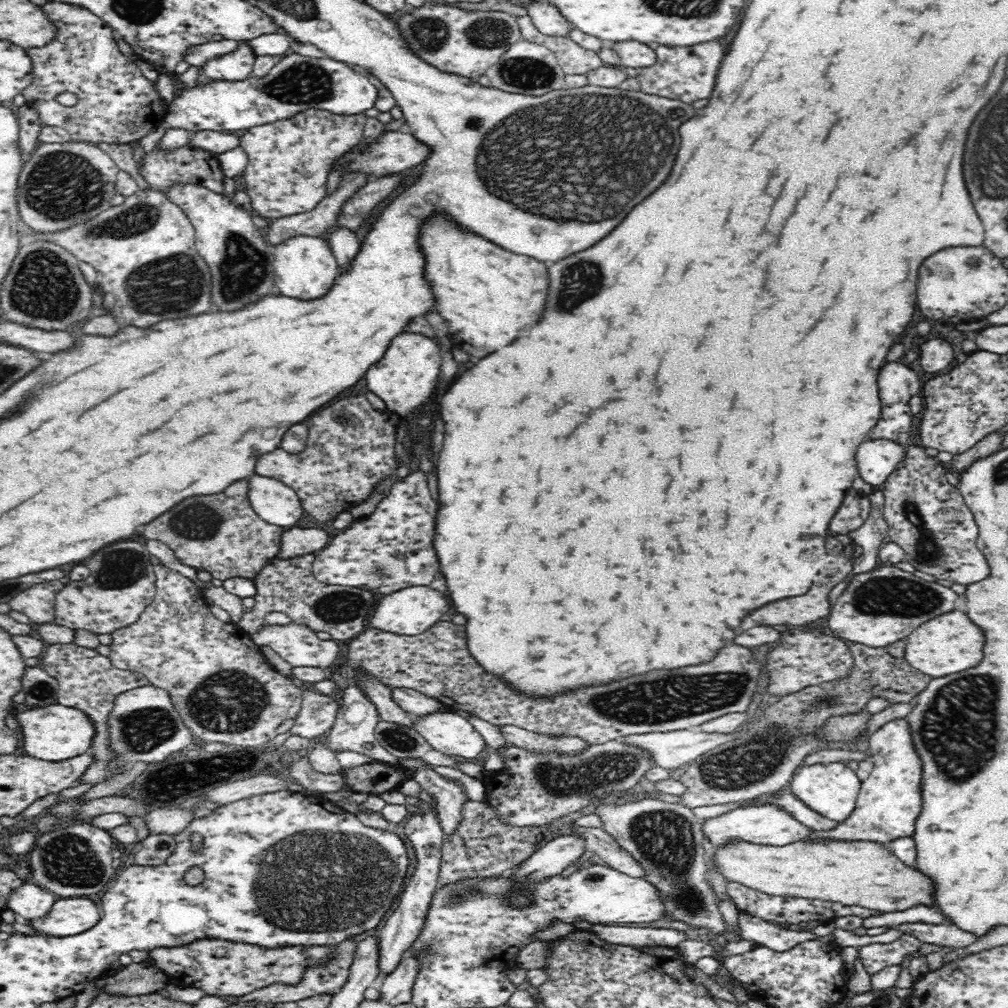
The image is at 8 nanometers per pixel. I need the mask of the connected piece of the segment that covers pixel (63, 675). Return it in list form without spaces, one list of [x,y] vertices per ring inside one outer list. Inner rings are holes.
[[[56,643],[47,644],[44,652],[39,657],[40,666],[48,675],[52,676],[59,685],[58,703],[64,707],[76,708],[84,712],[90,721],[94,723],[95,735],[90,746],[92,759],[90,766],[81,776],[82,784],[100,784],[116,774],[126,772],[128,767],[124,766],[117,771],[108,769],[108,762],[115,758],[115,753],[111,750],[108,736],[109,717],[114,709],[114,702],[119,695],[130,689],[150,685],[139,672],[122,670],[116,668],[107,656],[100,655],[96,649],[84,648],[76,643]]]

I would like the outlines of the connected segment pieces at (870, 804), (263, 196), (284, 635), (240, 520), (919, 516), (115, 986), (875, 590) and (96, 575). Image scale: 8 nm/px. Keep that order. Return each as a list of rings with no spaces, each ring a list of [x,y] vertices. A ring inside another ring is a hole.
[[[894,719],[883,724],[864,745],[874,768],[860,784],[855,810],[847,820],[839,822],[830,830],[812,831],[809,840],[869,840],[888,846],[889,842],[904,836],[912,837],[914,826],[922,811],[920,780],[922,780],[921,759],[914,749],[912,735],[906,719]]]
[[[308,109],[287,119],[261,124],[239,133],[240,146],[249,158],[244,169],[245,192],[252,199],[254,214],[264,218],[280,219],[283,217],[311,212],[326,196],[326,181],[332,164],[352,152],[363,140],[363,126],[366,122],[364,113],[356,115],[337,115],[327,110]]]
[[[293,621],[287,625],[264,625],[261,630],[251,634],[251,639],[260,647],[272,648],[276,654],[280,655],[280,658],[284,658],[293,668],[300,666],[328,668],[336,662],[340,650],[333,639],[321,640],[311,628],[303,624],[296,624]]]
[[[238,480],[220,494],[190,496],[138,530],[140,530],[138,534],[144,536],[146,540],[159,540],[168,545],[182,564],[206,570],[214,578],[223,581],[234,576],[254,578],[260,570],[272,563],[282,548],[282,534],[285,528],[267,523],[256,514],[248,500],[248,480]]]
[[[908,447],[904,456],[904,468],[892,472],[883,484],[883,517],[889,526],[887,540],[902,548],[905,552],[904,561],[910,562],[916,570],[932,574],[936,580],[950,580],[967,586],[984,580],[990,574],[990,568],[980,549],[976,548],[978,526],[974,524],[973,512],[966,506],[959,488],[948,483],[946,467],[938,458],[926,455],[920,447]]]
[[[149,962],[130,964],[112,975],[96,980],[96,988],[104,994],[117,994],[118,996],[136,996],[136,994],[152,994],[168,985],[167,976],[156,968],[148,965]]]
[[[880,564],[870,572],[856,574],[837,598],[828,615],[828,628],[834,636],[852,643],[862,643],[872,648],[888,646],[904,639],[920,624],[952,612],[958,594],[950,587],[927,582],[912,572],[895,565]]]
[[[118,542],[116,548],[106,546],[106,548],[98,550],[92,558],[82,562],[90,568],[90,576],[87,576],[84,580],[71,581],[58,592],[53,622],[73,631],[84,629],[97,635],[111,634],[120,630],[120,628],[134,624],[140,618],[140,614],[144,612],[146,606],[151,603],[156,592],[154,563],[150,560],[150,556],[151,554],[146,546],[140,544],[140,542]]]

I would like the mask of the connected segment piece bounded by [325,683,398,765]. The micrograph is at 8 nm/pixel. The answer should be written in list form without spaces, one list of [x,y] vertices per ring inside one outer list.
[[[352,684],[344,690],[344,696],[342,696],[342,706],[339,708],[339,712],[335,721],[335,724],[330,728],[328,738],[326,740],[326,749],[330,749],[334,754],[343,751],[357,752],[366,755],[373,759],[373,761],[398,764],[396,756],[390,755],[381,745],[378,743],[374,736],[374,728],[381,721],[376,706],[371,702],[363,690],[359,690],[356,685]]]

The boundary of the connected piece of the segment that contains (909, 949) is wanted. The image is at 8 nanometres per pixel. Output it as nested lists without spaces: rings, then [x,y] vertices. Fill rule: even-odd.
[[[910,934],[902,936],[888,944],[872,943],[860,948],[860,958],[866,971],[870,974],[879,973],[890,965],[900,965],[902,958],[913,953],[920,940]]]

